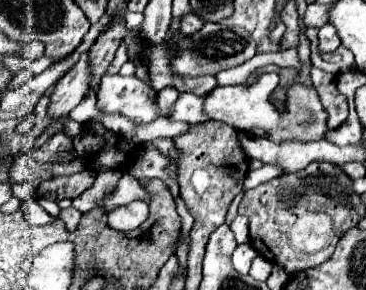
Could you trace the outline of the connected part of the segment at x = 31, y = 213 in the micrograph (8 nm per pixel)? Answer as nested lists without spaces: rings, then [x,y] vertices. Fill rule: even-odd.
[[[27,199],[27,201],[23,201],[21,209],[25,211],[25,217],[27,217],[31,223],[35,223],[35,225],[43,225],[43,223],[49,223],[49,221],[57,219],[57,217],[49,215],[49,213],[47,213],[35,199]]]

